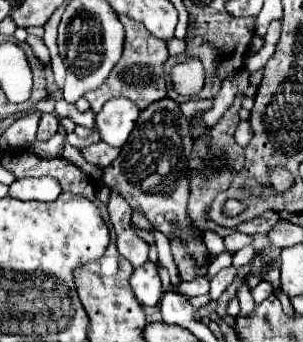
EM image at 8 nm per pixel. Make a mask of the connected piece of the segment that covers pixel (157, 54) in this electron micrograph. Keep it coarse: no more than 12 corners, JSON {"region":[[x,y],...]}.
{"region":[[119,16],[125,50],[87,94],[93,112],[119,96],[145,110],[167,96],[163,40]]}

